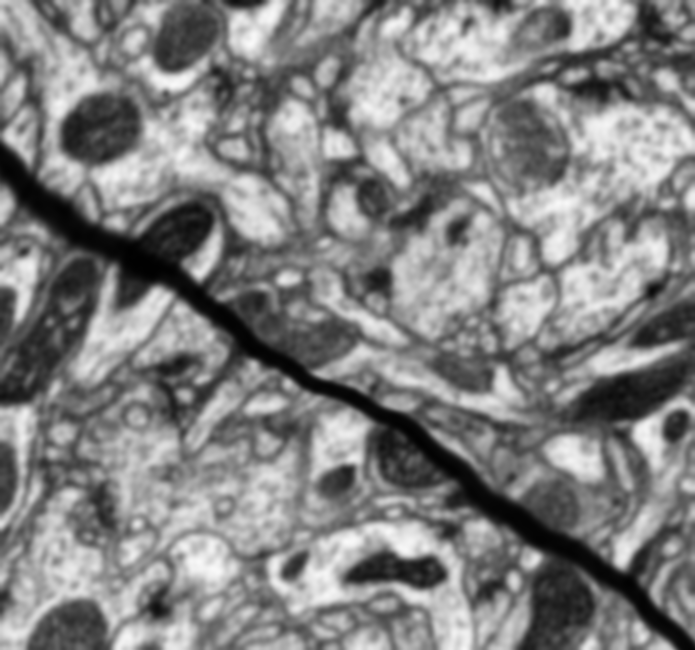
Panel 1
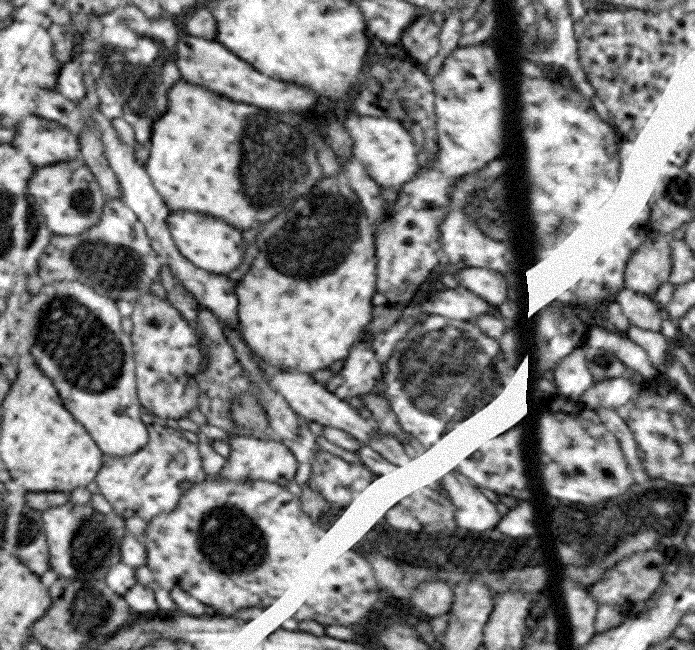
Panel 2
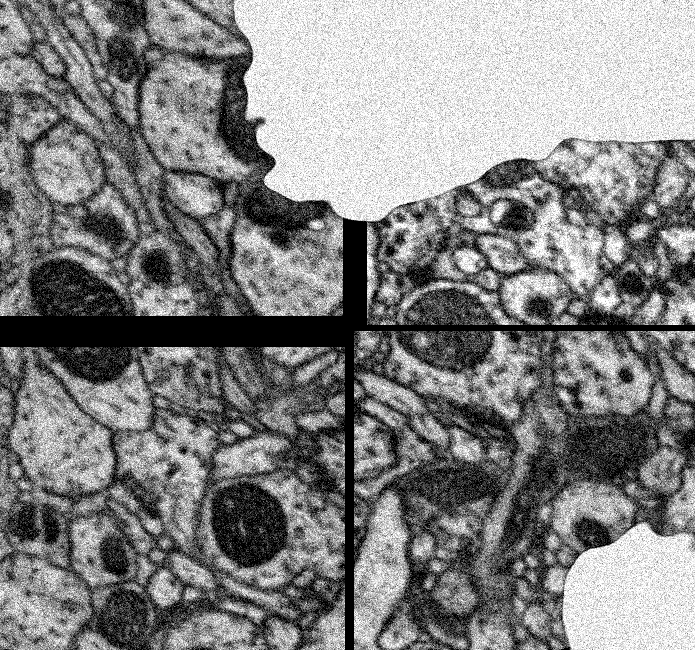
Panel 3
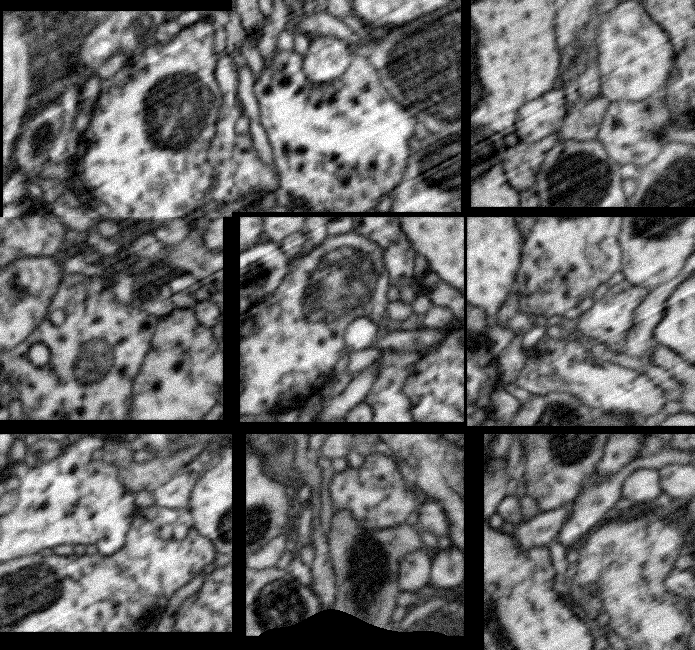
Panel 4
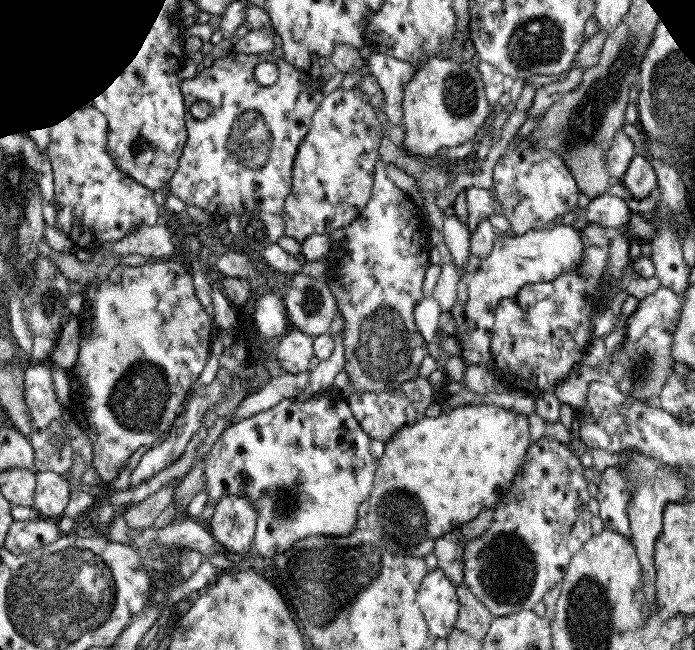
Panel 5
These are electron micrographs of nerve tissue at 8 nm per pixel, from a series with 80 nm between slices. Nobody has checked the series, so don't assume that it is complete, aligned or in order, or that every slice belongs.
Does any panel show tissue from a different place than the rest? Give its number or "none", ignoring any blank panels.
1

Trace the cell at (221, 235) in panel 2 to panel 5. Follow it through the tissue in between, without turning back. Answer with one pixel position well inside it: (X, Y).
(436, 597)

